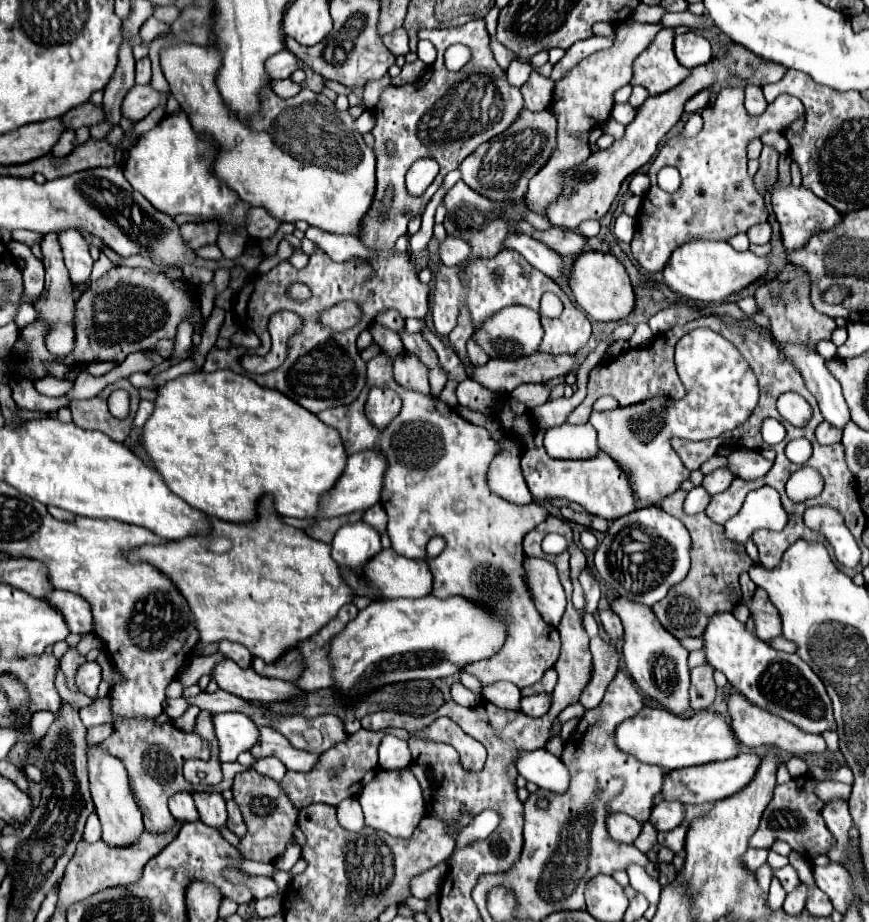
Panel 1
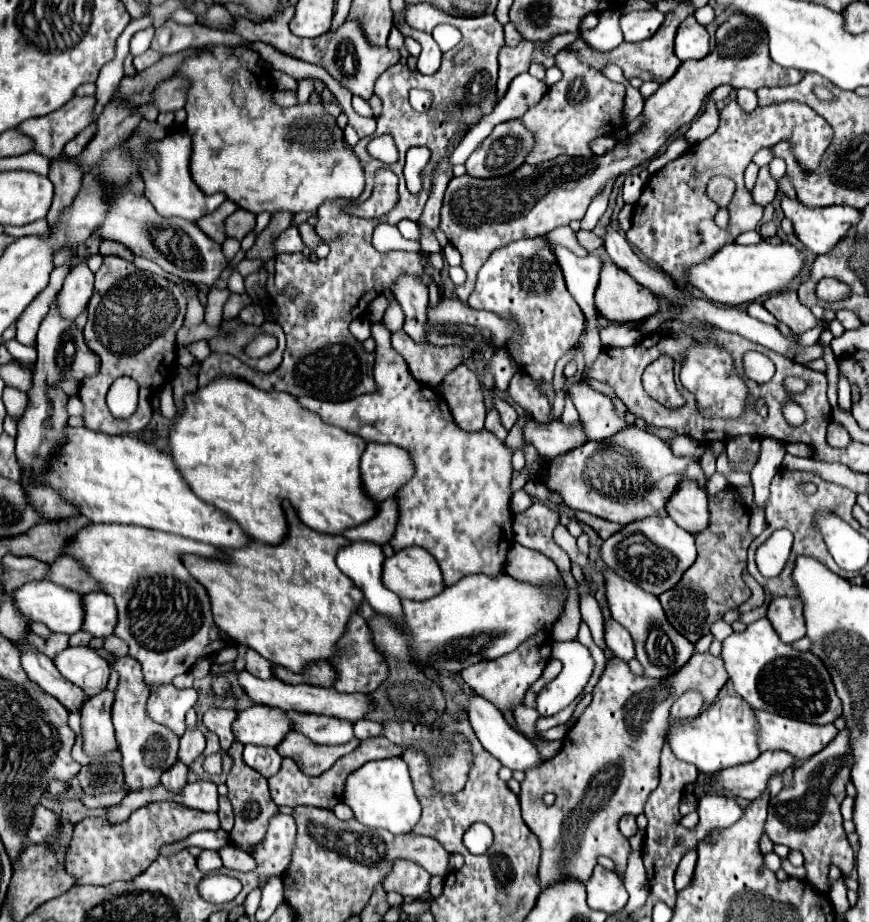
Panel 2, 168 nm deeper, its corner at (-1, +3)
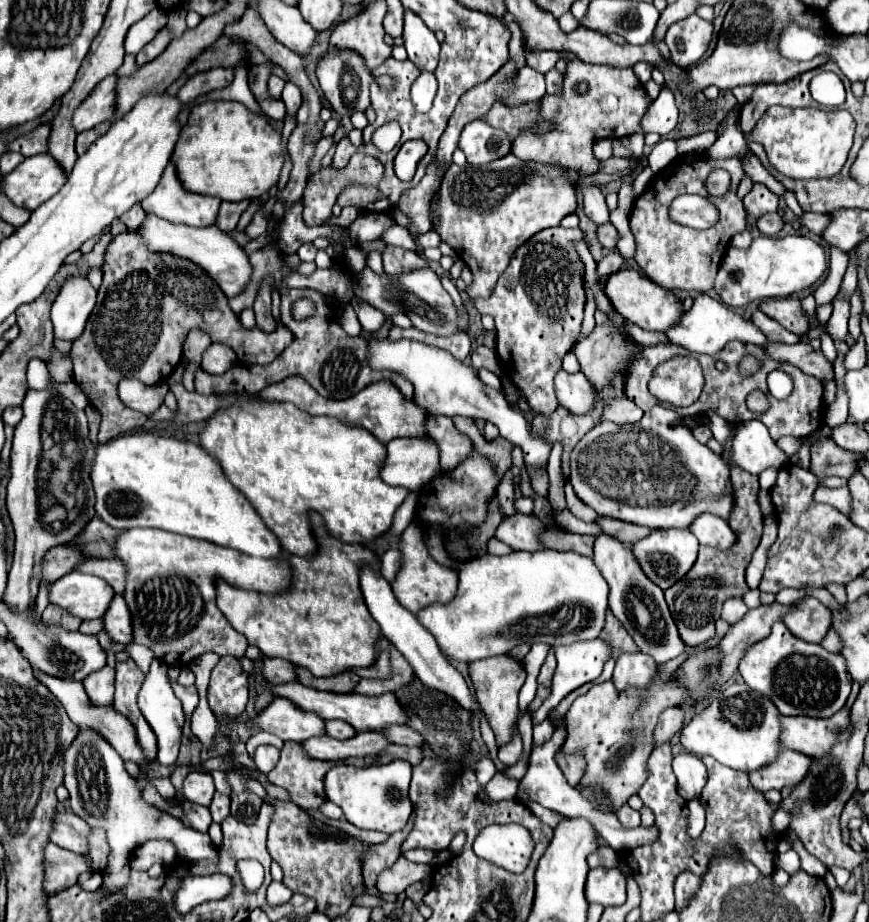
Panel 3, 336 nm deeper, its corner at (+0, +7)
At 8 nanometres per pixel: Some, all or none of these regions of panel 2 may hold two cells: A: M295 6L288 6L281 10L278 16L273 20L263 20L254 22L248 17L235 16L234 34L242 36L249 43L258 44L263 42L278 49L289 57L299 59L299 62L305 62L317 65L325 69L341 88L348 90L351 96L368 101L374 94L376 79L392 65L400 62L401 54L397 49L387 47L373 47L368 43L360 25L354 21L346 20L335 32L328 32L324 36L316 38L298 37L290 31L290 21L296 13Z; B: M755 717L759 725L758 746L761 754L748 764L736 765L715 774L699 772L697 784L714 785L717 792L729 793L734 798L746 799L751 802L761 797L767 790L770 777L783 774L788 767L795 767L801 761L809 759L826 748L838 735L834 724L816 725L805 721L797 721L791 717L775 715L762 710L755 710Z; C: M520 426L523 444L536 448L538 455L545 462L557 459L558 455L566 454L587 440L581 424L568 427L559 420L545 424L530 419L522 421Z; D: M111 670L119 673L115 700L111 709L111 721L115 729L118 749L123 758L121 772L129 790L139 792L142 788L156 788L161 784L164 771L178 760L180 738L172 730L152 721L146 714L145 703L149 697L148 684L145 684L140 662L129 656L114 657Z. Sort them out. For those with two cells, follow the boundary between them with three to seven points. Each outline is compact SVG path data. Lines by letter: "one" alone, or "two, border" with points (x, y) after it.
A: one
B: two, border (761, 752), (764, 750), (785, 750), (798, 762)
C: one
D: one

